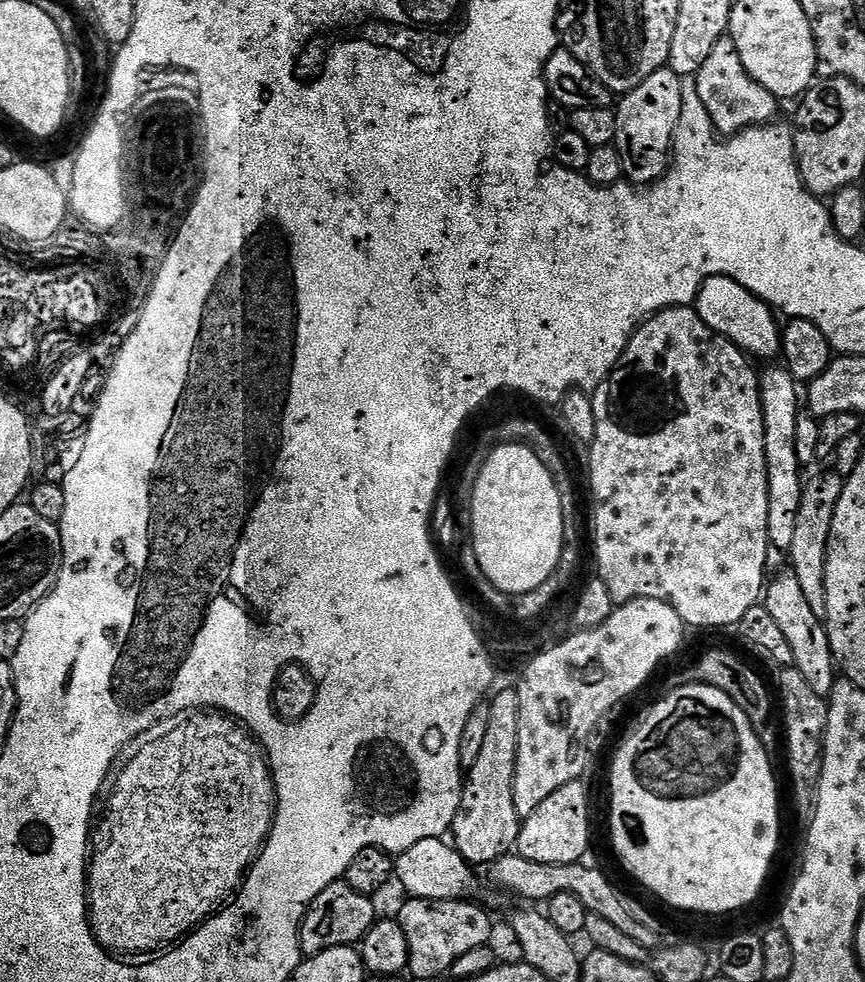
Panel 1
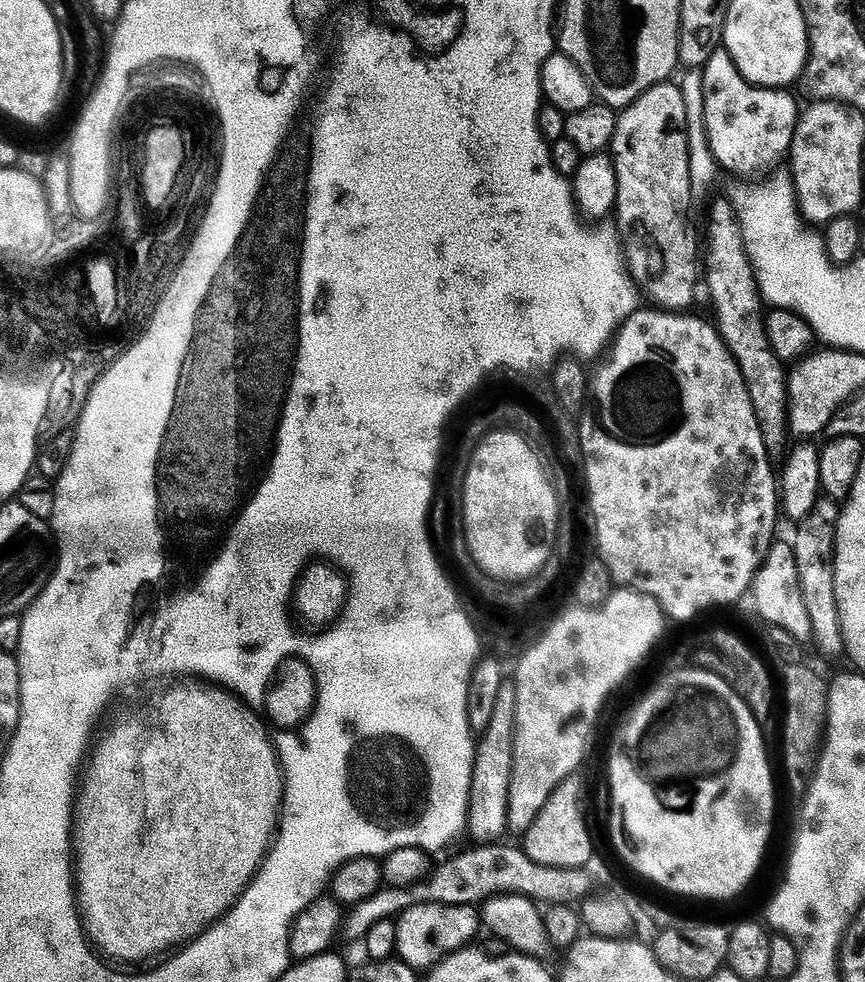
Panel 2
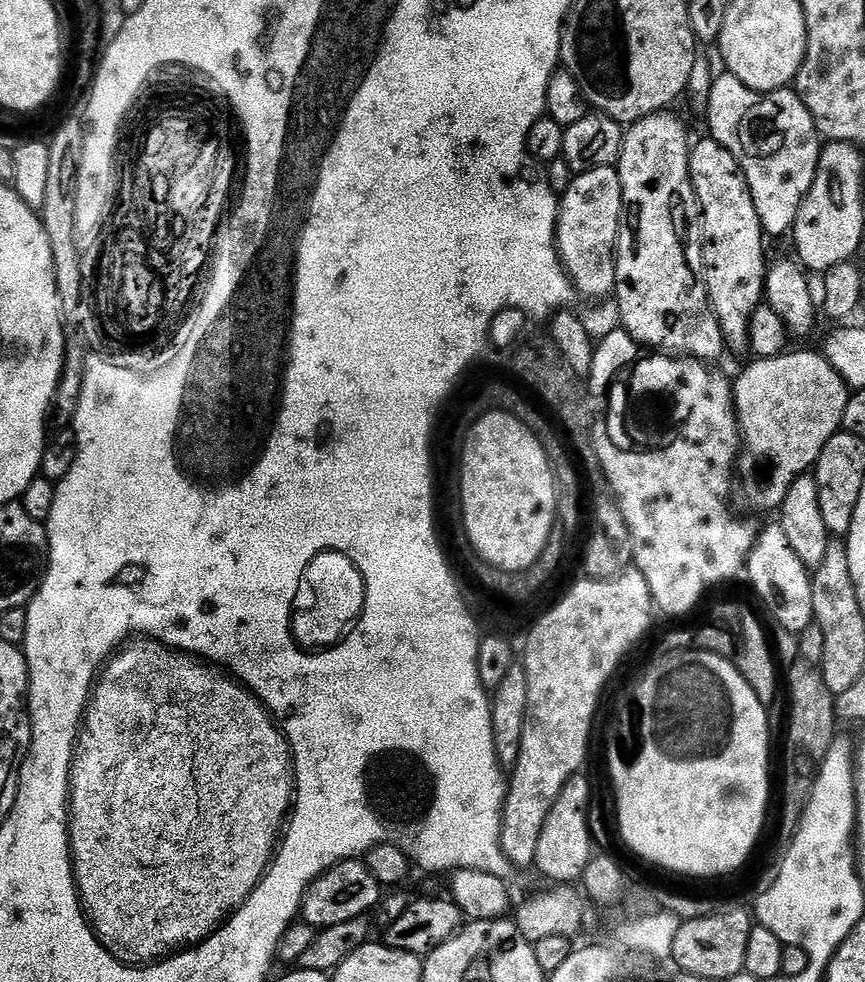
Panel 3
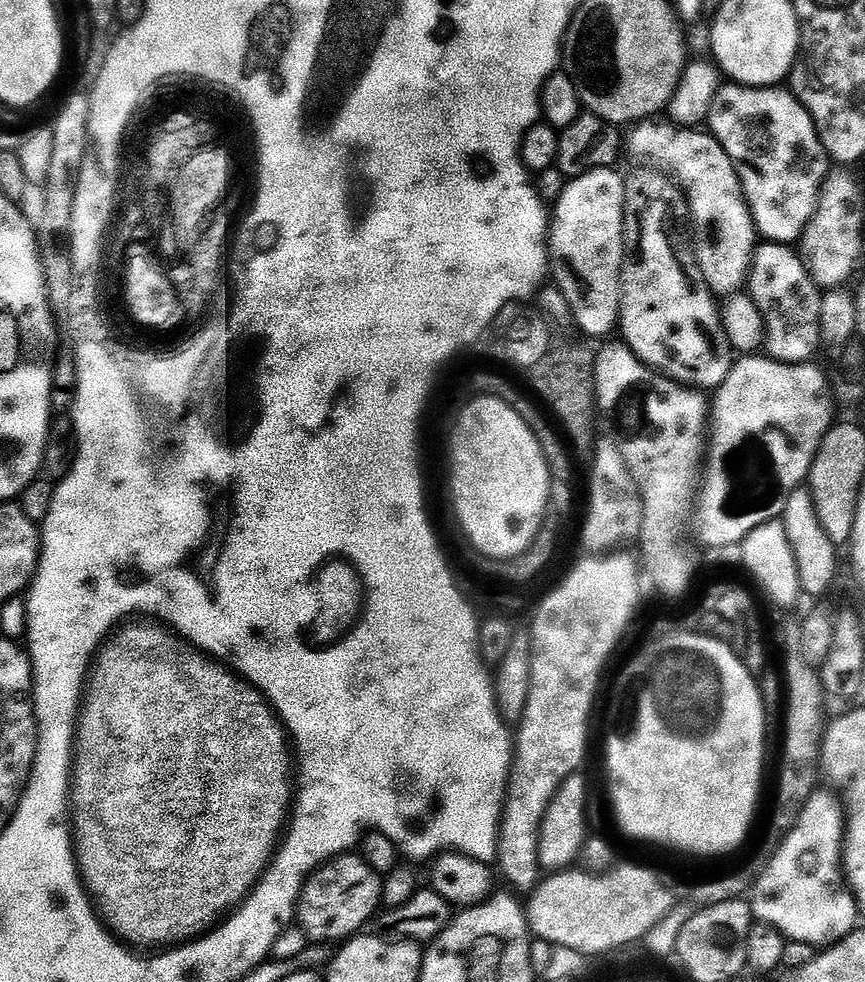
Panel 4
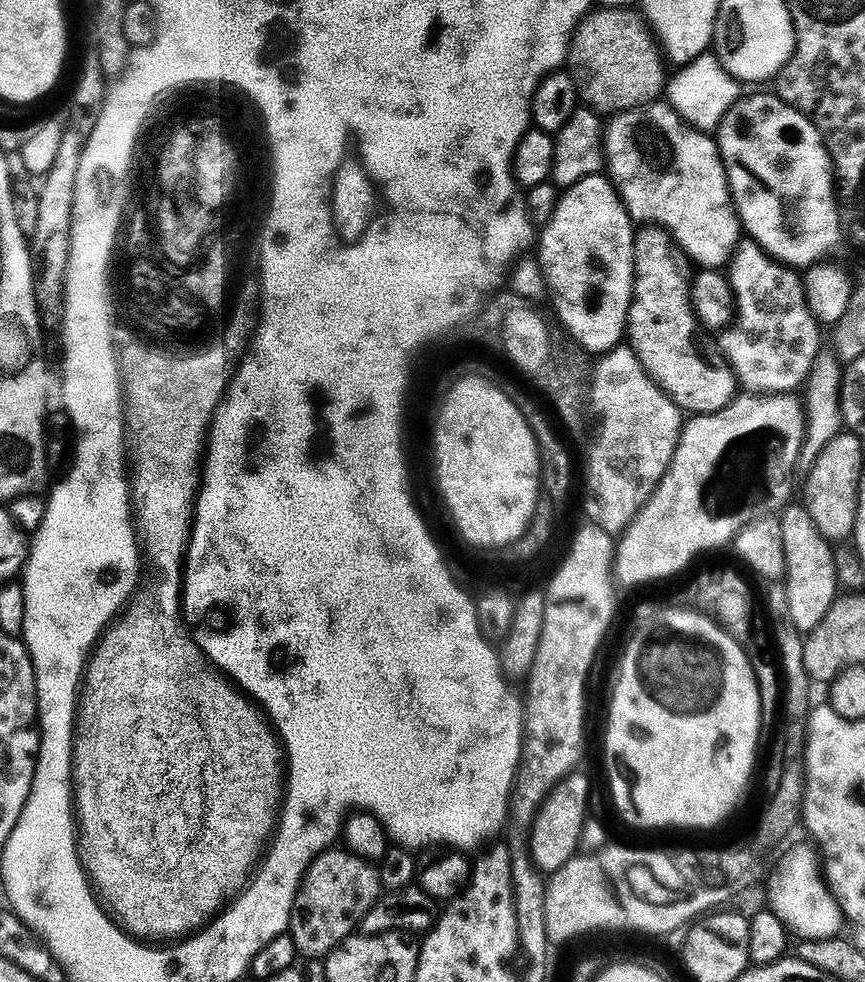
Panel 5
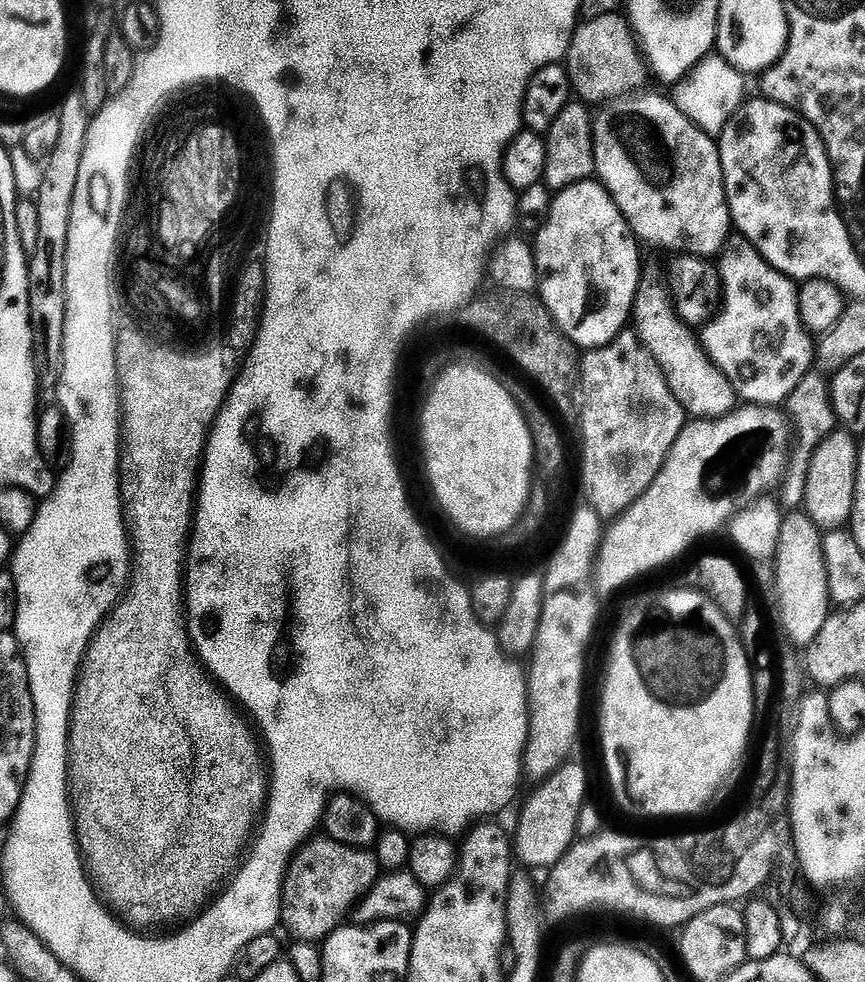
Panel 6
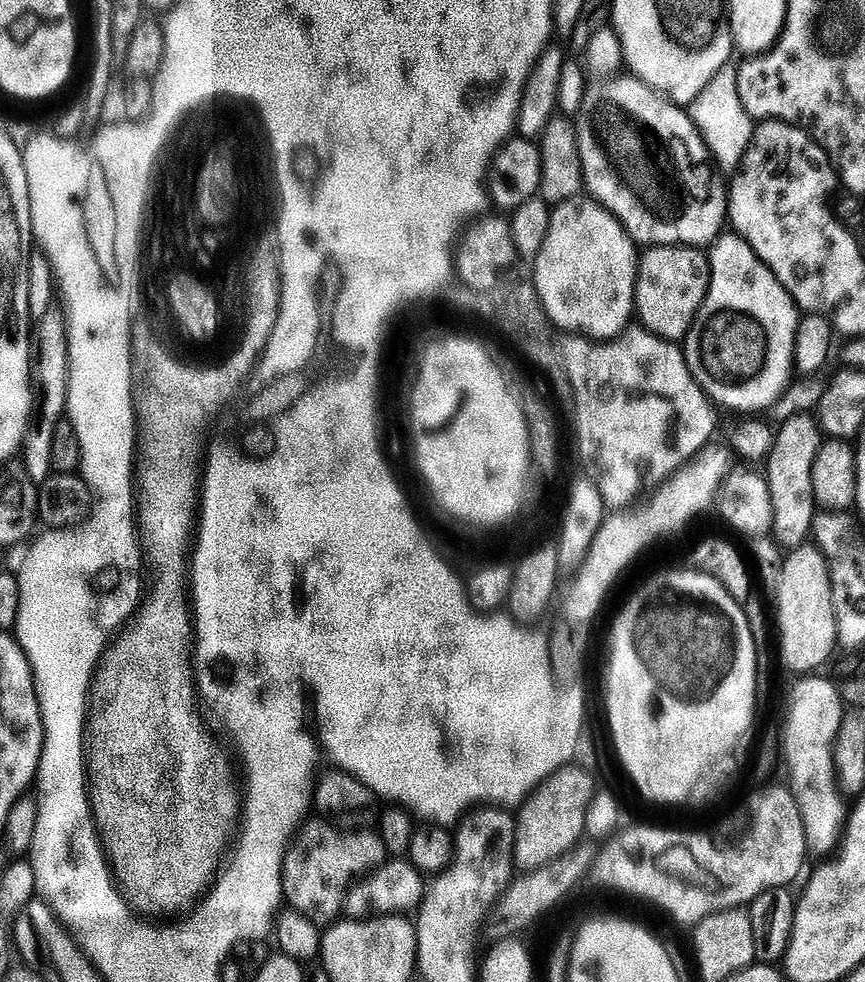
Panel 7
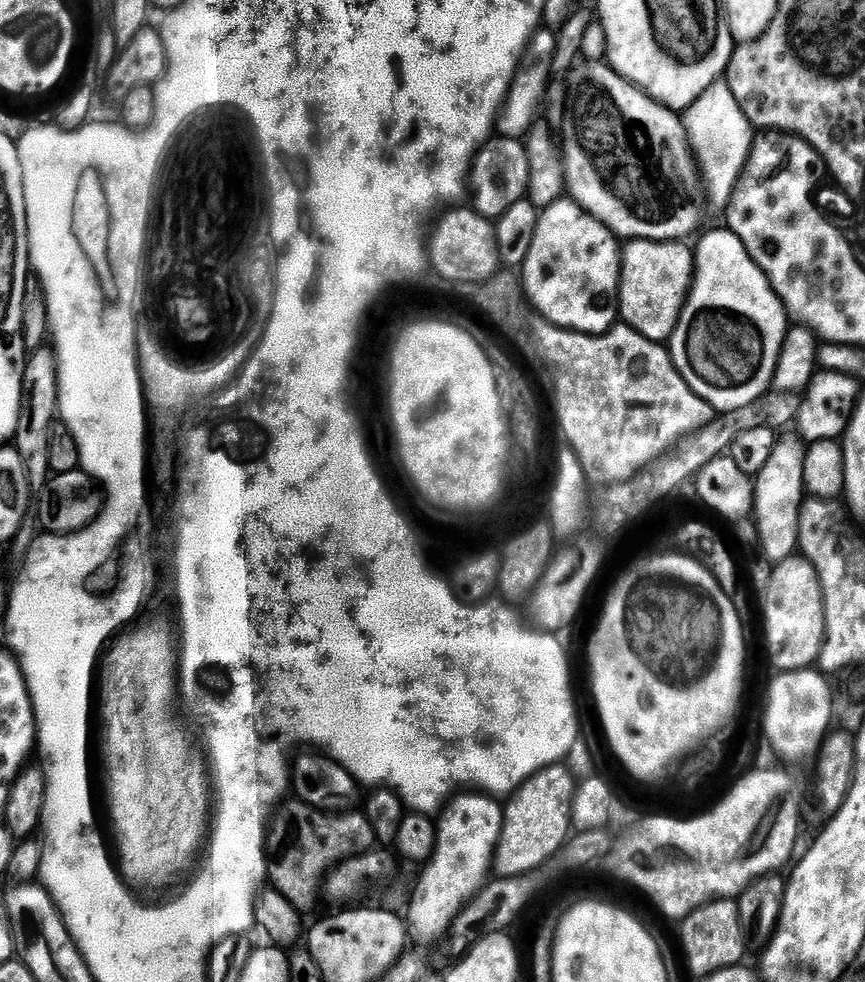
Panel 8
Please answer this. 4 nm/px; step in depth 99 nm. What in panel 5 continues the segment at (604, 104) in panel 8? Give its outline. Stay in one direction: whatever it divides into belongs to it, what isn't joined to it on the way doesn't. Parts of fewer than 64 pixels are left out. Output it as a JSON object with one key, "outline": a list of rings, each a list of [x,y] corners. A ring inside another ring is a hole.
{"outline":[[[657,102],[647,108],[632,108],[628,112],[613,115],[607,121],[604,150],[606,168],[613,177],[624,172],[623,166],[620,165],[620,148],[628,148],[629,152],[628,173],[624,176],[624,185],[621,183],[618,188],[629,213],[649,212],[658,223],[665,224],[672,231],[671,239],[680,245],[693,265],[704,270],[723,269],[723,264],[725,267],[731,261],[740,246],[742,225],[732,202],[732,191],[728,189],[728,175],[724,169],[724,159],[720,156],[720,146],[715,139],[688,124],[670,103]],[[640,148],[644,152],[664,148],[665,154],[668,155],[668,169],[657,180],[647,180],[646,177],[640,176]]]}

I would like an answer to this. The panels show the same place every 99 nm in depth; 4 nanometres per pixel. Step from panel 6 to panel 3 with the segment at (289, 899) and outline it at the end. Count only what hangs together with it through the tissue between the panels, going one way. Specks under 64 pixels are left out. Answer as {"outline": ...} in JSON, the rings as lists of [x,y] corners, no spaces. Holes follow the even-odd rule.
{"outline":[[[363,859],[342,860],[321,872],[318,879],[308,885],[308,891],[302,896],[302,920],[311,928],[321,930],[332,926],[342,926],[342,922],[350,922],[367,917],[368,911],[375,909],[382,900],[382,886],[370,874],[367,863]]]}

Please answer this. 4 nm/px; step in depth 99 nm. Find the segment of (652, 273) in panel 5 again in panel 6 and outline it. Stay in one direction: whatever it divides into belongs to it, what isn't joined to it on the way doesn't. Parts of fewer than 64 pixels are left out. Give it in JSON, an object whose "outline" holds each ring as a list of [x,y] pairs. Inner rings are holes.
{"outline":[[[641,295],[634,305],[634,330],[643,341],[644,347],[660,363],[668,379],[672,393],[689,417],[714,420],[727,416],[737,407],[738,397],[732,383],[723,372],[716,369],[711,358],[704,352],[697,333],[685,324],[656,296]]]}

